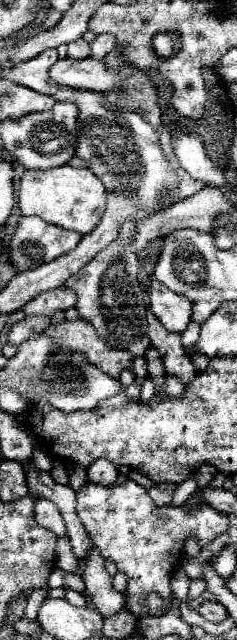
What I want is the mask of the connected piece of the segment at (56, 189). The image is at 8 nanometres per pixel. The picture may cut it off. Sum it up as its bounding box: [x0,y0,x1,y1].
[19,165,107,235]

